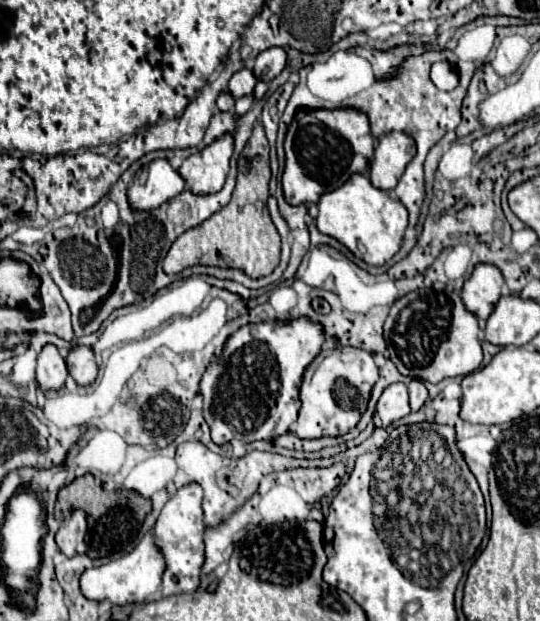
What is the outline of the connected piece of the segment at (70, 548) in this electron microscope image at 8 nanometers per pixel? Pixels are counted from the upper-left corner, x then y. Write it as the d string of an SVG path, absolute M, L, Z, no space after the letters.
M75 510L71 514L71 518L63 520L63 524L55 536L55 542L65 556L75 556L77 554L75 548L83 540L85 532L87 532L87 516L83 510Z

